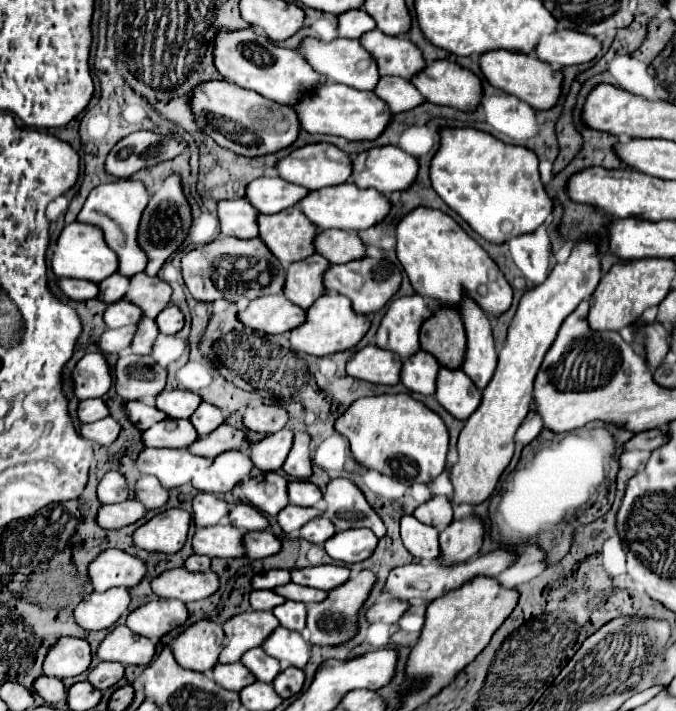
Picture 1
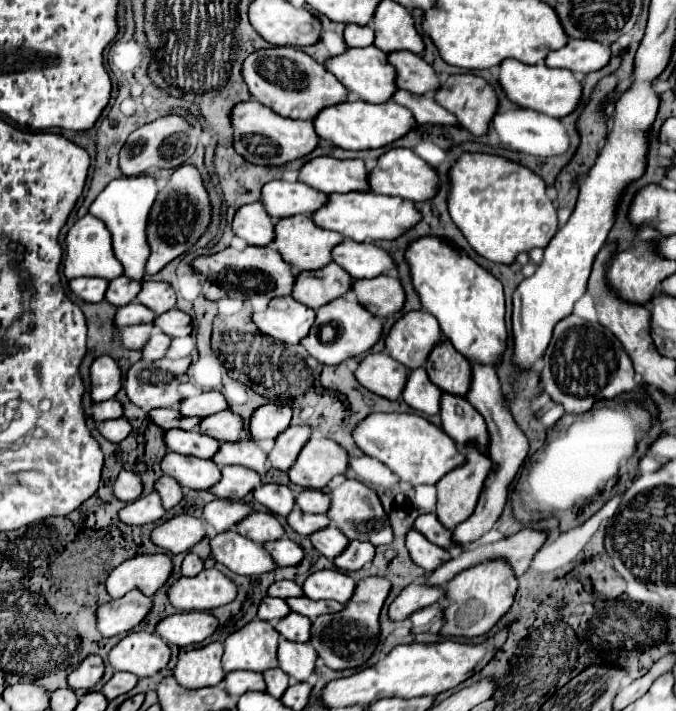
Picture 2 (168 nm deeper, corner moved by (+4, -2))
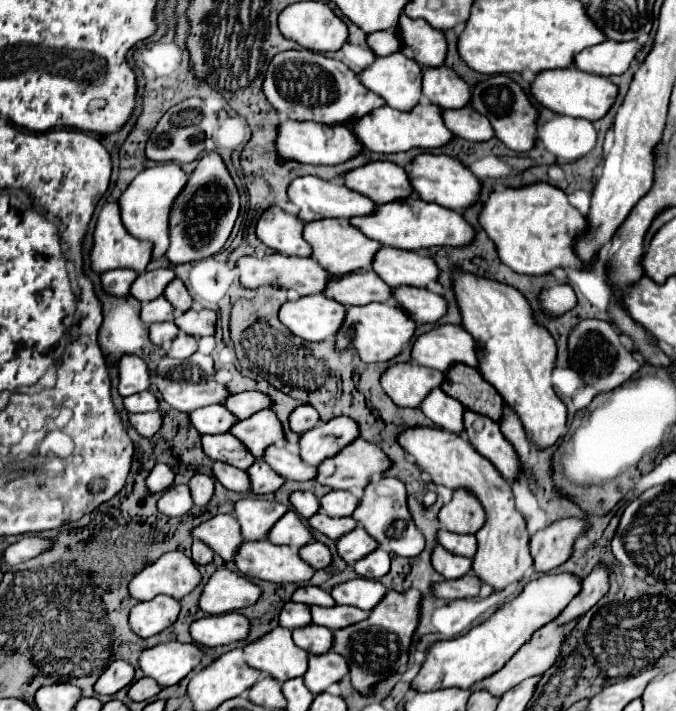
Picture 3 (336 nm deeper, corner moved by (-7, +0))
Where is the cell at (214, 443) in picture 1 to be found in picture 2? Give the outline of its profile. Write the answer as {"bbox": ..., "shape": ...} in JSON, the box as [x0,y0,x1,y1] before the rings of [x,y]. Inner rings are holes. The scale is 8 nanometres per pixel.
{"bbox":[213,439,267,475],"shape":[[[249,439],[239,441],[239,443],[221,443],[221,449],[213,457],[213,461],[219,467],[243,465],[257,471],[259,475],[267,473],[267,453]]]}

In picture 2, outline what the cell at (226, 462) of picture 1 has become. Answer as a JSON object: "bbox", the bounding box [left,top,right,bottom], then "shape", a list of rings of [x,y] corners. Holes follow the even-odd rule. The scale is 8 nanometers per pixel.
{"bbox":[209,465,261,501],"shape":[[[239,465],[223,467],[221,473],[223,473],[221,481],[209,489],[211,493],[215,493],[221,499],[239,501],[261,483],[261,475],[257,475],[253,469],[239,467]]]}

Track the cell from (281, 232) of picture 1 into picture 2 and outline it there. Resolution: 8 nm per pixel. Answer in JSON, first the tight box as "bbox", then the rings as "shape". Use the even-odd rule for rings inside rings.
{"bbox":[273,215,343,271],"shape":[[[293,215],[293,217],[285,217],[285,219],[277,221],[273,245],[277,247],[281,257],[289,265],[293,265],[297,271],[317,271],[317,269],[329,265],[329,261],[333,261],[331,251],[341,241],[343,241],[343,235],[337,235],[335,231],[327,231],[327,229],[317,227],[311,217],[307,217],[307,215]]]}

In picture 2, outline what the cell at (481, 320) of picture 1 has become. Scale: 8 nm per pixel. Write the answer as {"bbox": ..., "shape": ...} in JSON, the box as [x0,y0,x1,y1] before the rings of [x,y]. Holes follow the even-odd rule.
{"bbox":[453,365,529,545],"shape":[[[473,365],[473,383],[471,383],[471,389],[467,393],[467,401],[483,415],[485,423],[487,423],[487,429],[489,429],[489,441],[491,441],[491,459],[493,459],[493,469],[491,473],[487,475],[485,479],[485,485],[481,489],[481,495],[479,495],[479,503],[477,503],[477,509],[473,511],[473,515],[463,521],[461,525],[457,525],[453,529],[453,541],[459,543],[459,545],[467,545],[467,543],[475,543],[479,541],[493,525],[495,521],[499,519],[499,515],[503,513],[505,509],[505,503],[507,503],[507,493],[509,493],[509,485],[515,481],[527,453],[529,453],[529,441],[525,437],[525,433],[517,427],[511,411],[509,411],[509,405],[503,397],[503,391],[501,391],[501,383],[497,379],[497,373],[493,367],[489,365]]]}

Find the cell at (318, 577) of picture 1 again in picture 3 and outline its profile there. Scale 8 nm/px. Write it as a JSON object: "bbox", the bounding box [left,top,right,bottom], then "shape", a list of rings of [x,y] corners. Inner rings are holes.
{"bbox":[330,577,386,611],"shape":[[[362,577],[344,581],[330,589],[330,595],[338,605],[356,605],[364,611],[370,611],[380,601],[380,597],[384,597],[384,593],[386,587],[380,581]]]}

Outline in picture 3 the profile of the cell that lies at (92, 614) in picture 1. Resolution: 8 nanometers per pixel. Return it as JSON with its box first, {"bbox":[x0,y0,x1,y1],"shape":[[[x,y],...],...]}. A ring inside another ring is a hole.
{"bbox":[128,595,180,639],"shape":[[[158,595],[150,601],[142,601],[136,607],[132,607],[128,623],[138,637],[146,639],[170,627],[176,621],[178,613],[180,613],[180,603],[176,599],[168,595]]]}

